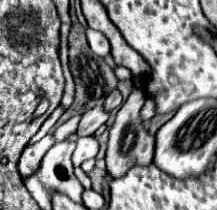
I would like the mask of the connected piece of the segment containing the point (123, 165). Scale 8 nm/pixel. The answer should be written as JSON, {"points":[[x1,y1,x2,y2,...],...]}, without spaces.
{"points":[[135,84,129,92,129,98,123,102,119,108,115,122,109,130,109,148,107,148,107,170,111,178,121,178,125,172,133,166,149,166,153,164,153,154,155,154,155,138,143,128,143,122,139,118,139,110,145,102,145,92]]}

